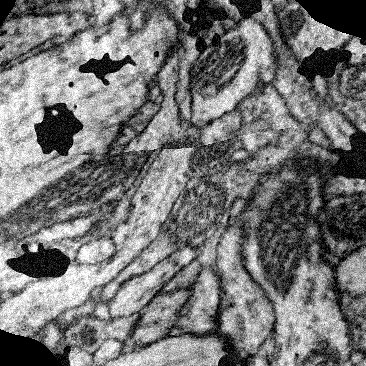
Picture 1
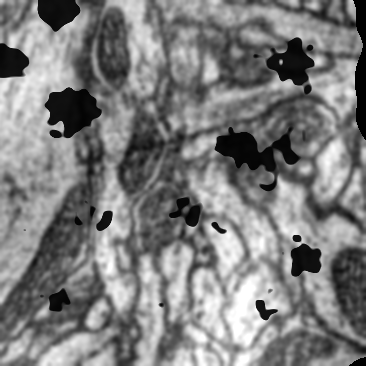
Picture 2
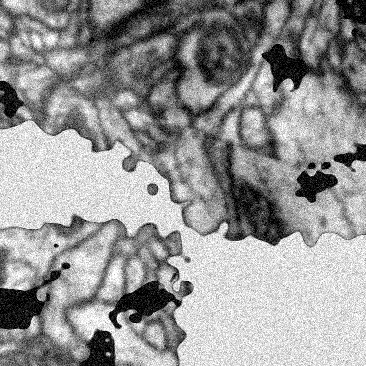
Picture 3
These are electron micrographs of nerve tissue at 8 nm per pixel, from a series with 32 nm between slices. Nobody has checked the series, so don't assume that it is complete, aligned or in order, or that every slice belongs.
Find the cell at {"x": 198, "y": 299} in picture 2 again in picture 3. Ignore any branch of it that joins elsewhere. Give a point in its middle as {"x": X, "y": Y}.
{"x": 135, "y": 274}

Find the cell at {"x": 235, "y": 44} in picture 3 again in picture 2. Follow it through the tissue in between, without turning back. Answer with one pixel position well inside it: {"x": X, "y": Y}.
{"x": 128, "y": 48}

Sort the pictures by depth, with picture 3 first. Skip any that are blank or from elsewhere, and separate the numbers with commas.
3, 1, 2

